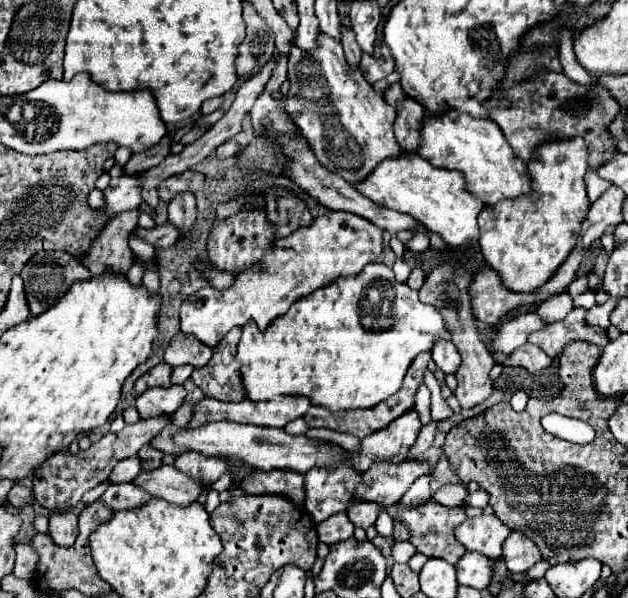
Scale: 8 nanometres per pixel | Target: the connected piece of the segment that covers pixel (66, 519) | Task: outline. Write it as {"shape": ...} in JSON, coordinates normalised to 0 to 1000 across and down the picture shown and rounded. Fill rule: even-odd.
{"shape":[[[84,856],[78,866],[78,896],[91,913],[116,913],[123,900],[123,863],[113,856]]]}

